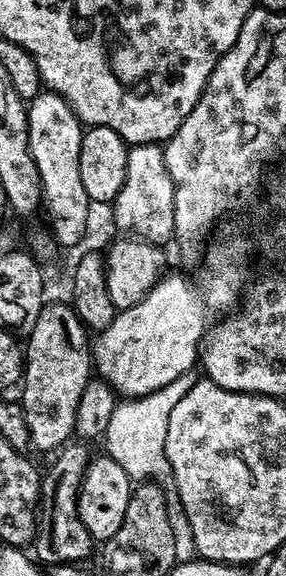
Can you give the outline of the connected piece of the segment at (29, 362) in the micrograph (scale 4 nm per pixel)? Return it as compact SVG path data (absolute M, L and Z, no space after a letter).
M46 303L32 328L27 330L26 337L28 345L26 341L24 375L18 401L23 405L31 448L51 454L73 436L78 399L82 399L86 383L94 377L90 333L81 324L71 304Z

